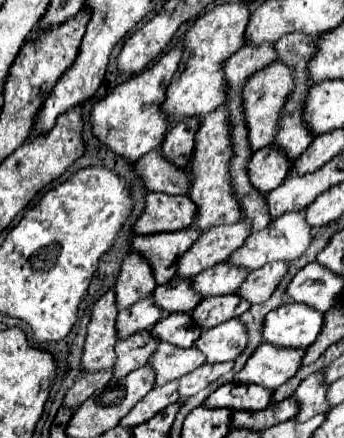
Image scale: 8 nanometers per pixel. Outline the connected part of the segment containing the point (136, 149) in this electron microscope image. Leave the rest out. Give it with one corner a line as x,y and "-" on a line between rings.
177,42
167,54
161,56
157,64
143,70
135,78
119,84
101,102
97,102
91,112
95,138
107,144
115,154
133,162
145,156
147,152
159,148
167,130
171,128
169,116
161,110
161,104
165,100
165,90
181,64
181,54
183,54
183,42

